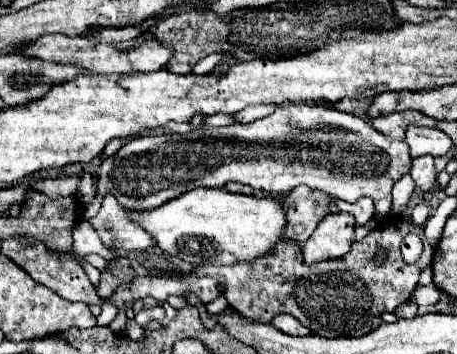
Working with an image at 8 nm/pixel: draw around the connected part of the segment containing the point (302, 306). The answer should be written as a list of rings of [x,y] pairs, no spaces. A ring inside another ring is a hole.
[[[389,219],[387,223],[375,227],[361,241],[355,241],[345,257],[333,261],[307,265],[297,243],[279,241],[271,257],[257,257],[255,261],[241,261],[239,265],[229,267],[201,265],[183,279],[151,275],[135,277],[131,285],[121,285],[119,289],[115,289],[115,293],[107,301],[117,309],[127,309],[147,295],[155,297],[161,303],[169,295],[195,291],[203,303],[209,303],[209,285],[213,281],[225,295],[227,303],[251,321],[269,323],[275,315],[289,313],[321,337],[361,337],[371,331],[371,321],[375,317],[381,317],[381,313],[385,311],[395,311],[401,303],[411,299],[419,281],[419,273],[425,265],[431,263],[431,259],[433,249],[419,225],[409,223],[407,219]],[[407,233],[417,233],[423,239],[423,253],[419,261],[411,265],[403,261],[399,249]],[[379,251],[385,251],[385,261],[381,265],[375,263],[375,255]]]

